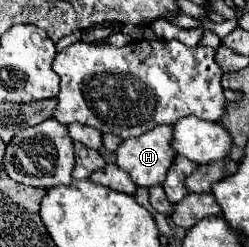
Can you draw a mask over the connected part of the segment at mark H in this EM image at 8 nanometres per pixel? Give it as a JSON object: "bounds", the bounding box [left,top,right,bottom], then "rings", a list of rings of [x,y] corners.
{"bounds":[116,126,176,188],"rings":[[[156,126],[138,138],[126,138],[116,150],[116,164],[130,174],[136,186],[152,188],[154,184],[162,184],[168,168],[172,166],[172,160],[176,158],[176,150],[172,148],[172,134],[174,134],[172,126]]]}

